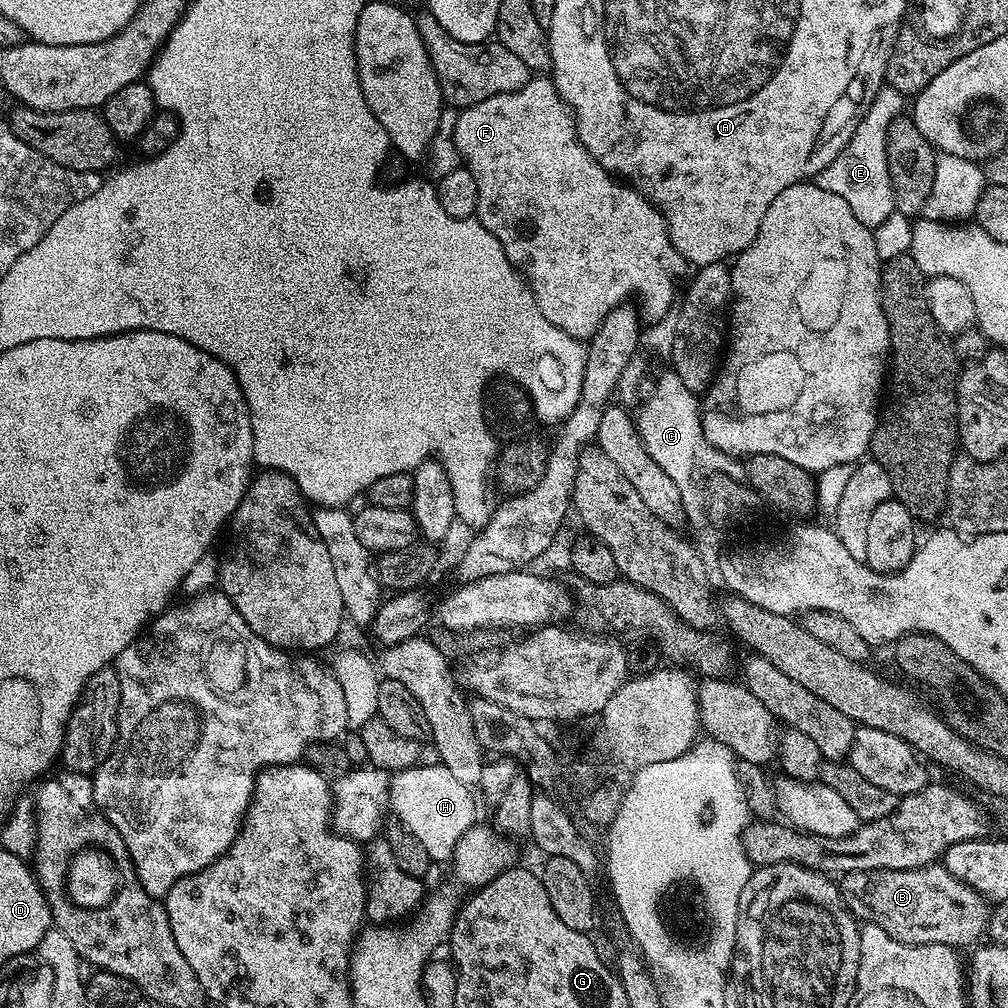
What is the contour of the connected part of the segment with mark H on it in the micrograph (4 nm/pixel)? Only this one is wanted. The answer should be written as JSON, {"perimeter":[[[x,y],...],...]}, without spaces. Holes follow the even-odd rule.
{"perimeter":[[[424,762],[397,773],[391,783],[390,808],[392,812],[396,811],[395,819],[405,824],[428,852],[436,852],[436,862],[440,862],[440,852],[452,852],[440,848],[440,844],[454,844],[452,828],[460,832],[460,824],[474,824],[477,819],[472,794],[473,789],[454,778],[447,766],[441,762]],[[444,828],[448,828],[448,832],[444,832]],[[432,844],[436,844],[436,848],[432,848]]]}

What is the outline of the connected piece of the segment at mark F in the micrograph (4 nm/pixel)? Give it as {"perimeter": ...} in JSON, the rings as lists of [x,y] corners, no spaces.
{"perimeter":[[[529,79],[528,83],[522,85],[518,90],[491,96],[463,109],[456,119],[454,139],[456,139],[456,148],[460,152],[463,167],[468,168],[470,174],[474,174],[474,180],[478,182],[475,219],[479,220],[482,226],[486,226],[486,230],[490,230],[490,234],[494,234],[494,238],[498,238],[498,242],[506,250],[506,258],[510,258],[516,271],[527,280],[528,287],[532,289],[542,314],[546,314],[546,318],[551,324],[558,326],[560,330],[570,334],[574,339],[584,342],[600,329],[601,322],[610,314],[610,310],[614,310],[618,305],[632,298],[628,296],[640,295],[638,311],[645,321],[663,321],[667,317],[664,315],[671,308],[673,311],[674,301],[677,299],[676,276],[683,274],[684,268],[686,269],[686,261],[682,254],[678,254],[678,250],[670,238],[668,223],[665,222],[664,215],[635,188],[621,183],[581,146],[580,140],[576,136],[576,121],[572,109],[556,93],[556,86],[551,79]]]}

